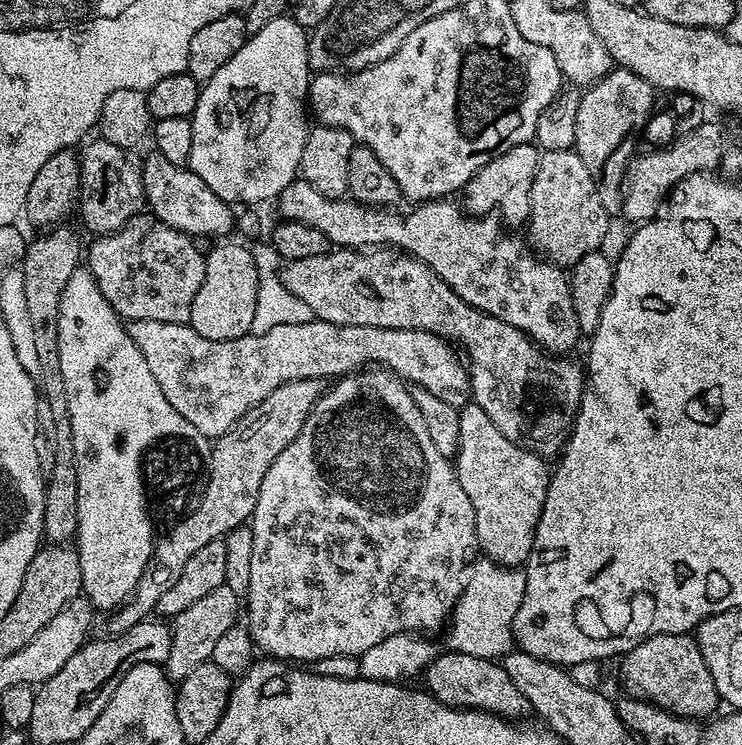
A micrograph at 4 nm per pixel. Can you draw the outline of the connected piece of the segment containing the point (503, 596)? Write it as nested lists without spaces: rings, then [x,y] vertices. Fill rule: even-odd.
[[[487,558],[473,563],[456,603],[456,609],[452,612],[450,623],[443,633],[443,647],[449,652],[474,654],[474,658],[496,660],[501,655],[500,600],[519,602],[522,594],[526,594],[526,575],[519,567],[506,568],[502,564],[493,564]]]

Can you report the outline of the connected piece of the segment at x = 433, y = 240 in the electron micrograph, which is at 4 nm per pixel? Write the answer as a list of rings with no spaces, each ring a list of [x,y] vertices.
[[[294,179],[286,190],[282,190],[276,197],[275,207],[280,207],[284,220],[293,220],[303,224],[312,224],[333,245],[347,246],[357,250],[367,249],[369,246],[391,246],[410,256],[416,256],[423,264],[429,264],[470,306],[477,308],[485,316],[493,316],[518,330],[525,332],[537,346],[549,354],[568,354],[571,348],[582,339],[578,326],[578,314],[574,314],[574,298],[572,285],[565,269],[561,265],[552,263],[543,255],[537,254],[531,243],[523,235],[509,230],[495,215],[473,216],[459,203],[451,204],[451,199],[426,200],[415,205],[416,208],[403,220],[399,211],[387,208],[367,208],[351,198],[337,198],[318,194],[310,182]]]

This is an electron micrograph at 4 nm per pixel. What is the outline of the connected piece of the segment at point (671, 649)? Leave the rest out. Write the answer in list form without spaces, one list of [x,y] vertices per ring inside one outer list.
[[[660,632],[657,636],[648,636],[631,645],[620,662],[620,680],[628,691],[625,693],[633,700],[646,700],[657,708],[666,709],[673,716],[697,722],[715,717],[718,712],[716,707],[721,707],[718,686],[714,686],[714,678],[706,667],[706,658],[702,658],[695,635]]]

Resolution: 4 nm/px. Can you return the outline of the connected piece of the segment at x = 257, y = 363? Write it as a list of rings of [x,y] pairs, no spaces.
[[[313,318],[310,322],[274,326],[265,332],[247,334],[233,340],[214,341],[198,334],[189,323],[167,324],[130,320],[127,321],[126,327],[130,338],[134,338],[134,346],[142,350],[142,358],[146,358],[150,374],[154,374],[158,386],[162,386],[166,402],[170,402],[170,406],[174,406],[174,410],[178,410],[178,414],[182,414],[182,418],[186,418],[186,422],[190,422],[190,426],[198,430],[198,434],[209,438],[225,436],[249,410],[258,406],[262,398],[266,398],[266,394],[274,394],[274,390],[278,390],[278,386],[286,382],[320,380],[325,378],[324,376],[339,378],[369,366],[379,366],[391,372],[393,376],[399,376],[409,385],[430,390],[430,394],[442,398],[442,402],[457,406],[469,403],[472,391],[465,361],[458,355],[457,349],[444,337],[421,328],[346,326]]]

